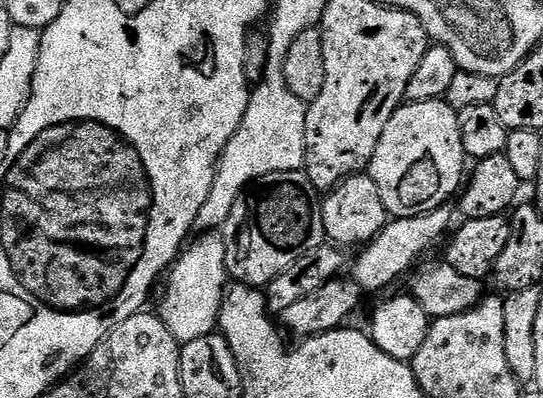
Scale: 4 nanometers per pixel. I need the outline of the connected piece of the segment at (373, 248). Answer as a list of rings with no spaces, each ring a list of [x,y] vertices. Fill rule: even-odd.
[[[443,204],[430,213],[390,220],[378,237],[373,238],[358,252],[361,254],[354,261],[352,258],[351,279],[359,286],[362,294],[377,293],[380,289],[395,284],[441,236],[444,238],[454,224],[453,213],[449,208],[448,204]]]

